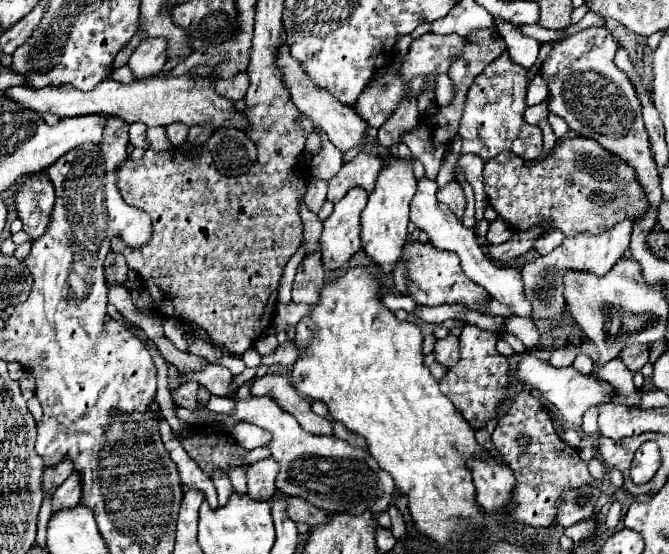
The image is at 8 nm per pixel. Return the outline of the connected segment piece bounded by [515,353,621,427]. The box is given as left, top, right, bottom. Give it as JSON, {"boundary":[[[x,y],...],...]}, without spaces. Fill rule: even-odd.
{"boundary":[[[533,353],[525,355],[519,361],[519,365],[515,369],[515,379],[521,381],[523,385],[531,387],[531,389],[539,389],[543,393],[543,397],[561,411],[563,419],[567,419],[575,427],[581,425],[581,417],[583,417],[583,413],[591,405],[599,405],[599,403],[621,403],[619,401],[621,395],[615,391],[615,387],[609,381],[597,379],[593,375],[583,375],[575,367],[553,367],[549,361],[543,361],[543,359],[535,357]]]}

